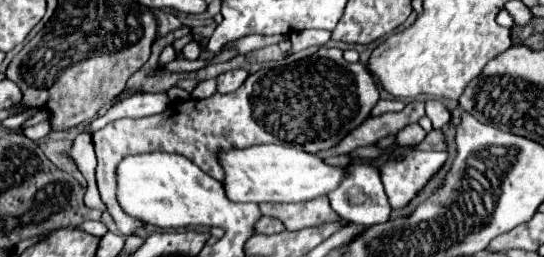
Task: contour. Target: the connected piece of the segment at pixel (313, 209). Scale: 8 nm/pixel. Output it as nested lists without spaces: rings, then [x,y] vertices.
[[[318,197],[306,203],[262,203],[260,211],[268,217],[280,219],[288,231],[300,231],[306,227],[318,227],[324,223],[342,223],[348,225],[342,217],[338,217],[326,197]]]

